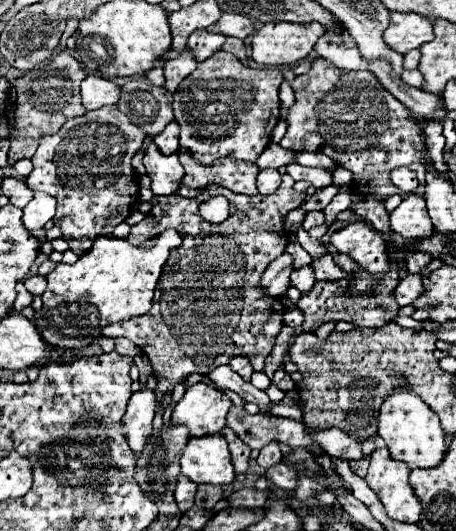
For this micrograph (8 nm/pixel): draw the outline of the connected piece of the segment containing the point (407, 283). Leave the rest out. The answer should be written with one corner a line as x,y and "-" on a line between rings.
407,273
407,277
397,285
395,289
395,301
405,307
405,305
411,305
419,295
423,293
423,283
421,283
421,275
411,275

